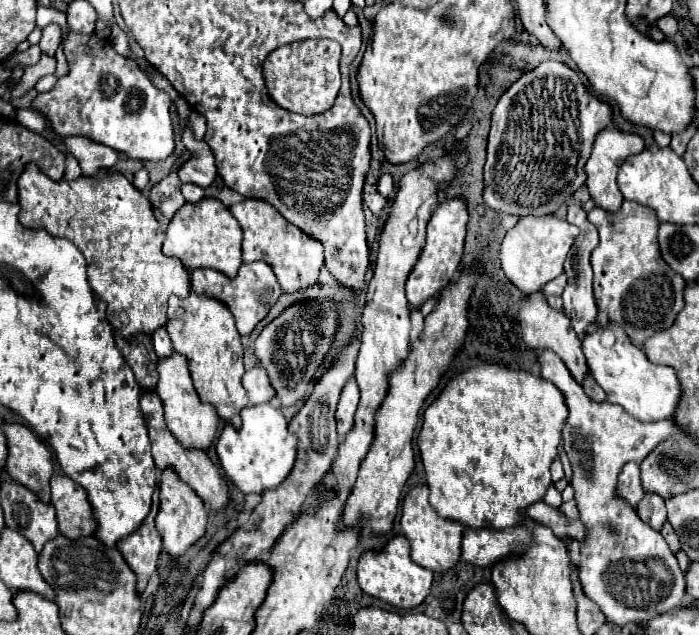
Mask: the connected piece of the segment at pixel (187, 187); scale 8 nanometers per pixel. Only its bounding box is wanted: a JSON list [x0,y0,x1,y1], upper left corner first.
[181,183,203,201]

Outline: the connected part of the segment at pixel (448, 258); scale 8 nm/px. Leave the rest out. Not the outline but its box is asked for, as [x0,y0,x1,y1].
[409,197,467,307]

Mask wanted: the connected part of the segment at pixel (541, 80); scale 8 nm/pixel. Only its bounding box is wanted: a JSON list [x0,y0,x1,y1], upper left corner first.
[483,61,611,215]

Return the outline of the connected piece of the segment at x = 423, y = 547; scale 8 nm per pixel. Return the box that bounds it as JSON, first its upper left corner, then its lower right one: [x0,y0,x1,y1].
[401,483,463,573]

